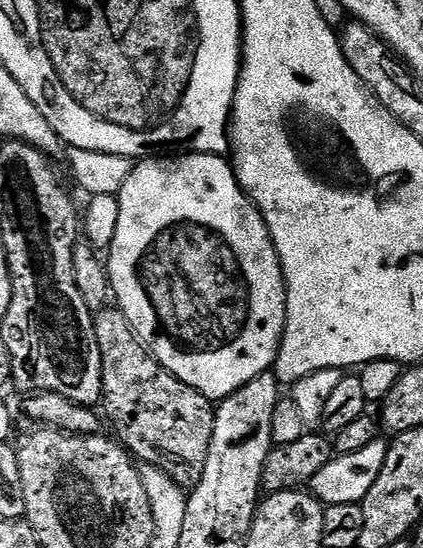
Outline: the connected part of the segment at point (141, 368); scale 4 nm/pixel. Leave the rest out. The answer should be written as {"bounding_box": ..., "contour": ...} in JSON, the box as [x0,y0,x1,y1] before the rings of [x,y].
{"bounding_box":[94,307,215,491],"contour":[[[104,307],[94,314],[97,347],[101,347],[103,396],[101,409],[115,428],[114,436],[132,457],[148,465],[156,465],[178,483],[184,491],[194,489],[205,471],[205,455],[209,455],[209,439],[213,439],[215,411],[211,398],[181,383],[150,353],[131,330],[129,319],[118,307]]]}

